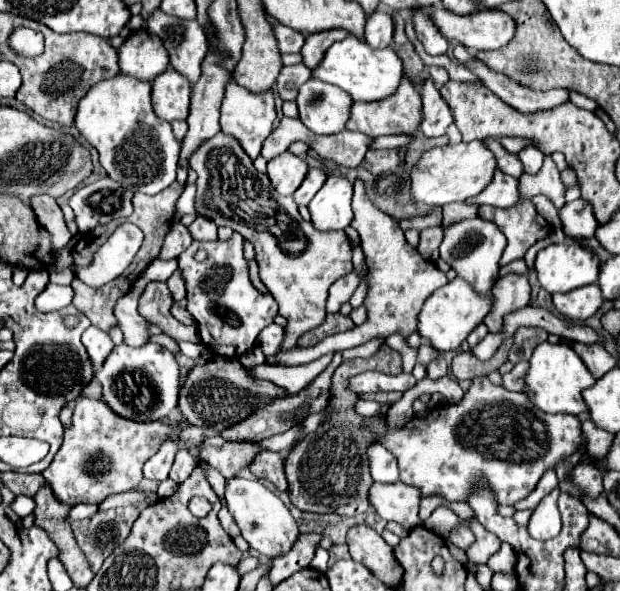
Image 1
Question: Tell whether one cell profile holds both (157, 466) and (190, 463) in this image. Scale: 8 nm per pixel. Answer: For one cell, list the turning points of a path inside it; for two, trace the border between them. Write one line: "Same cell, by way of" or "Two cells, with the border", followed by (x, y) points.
Two cells, with the border (169, 477), (169, 473), (171, 471), (172, 465), (175, 461), (175, 457), (177, 455), (177, 450), (180, 448)

